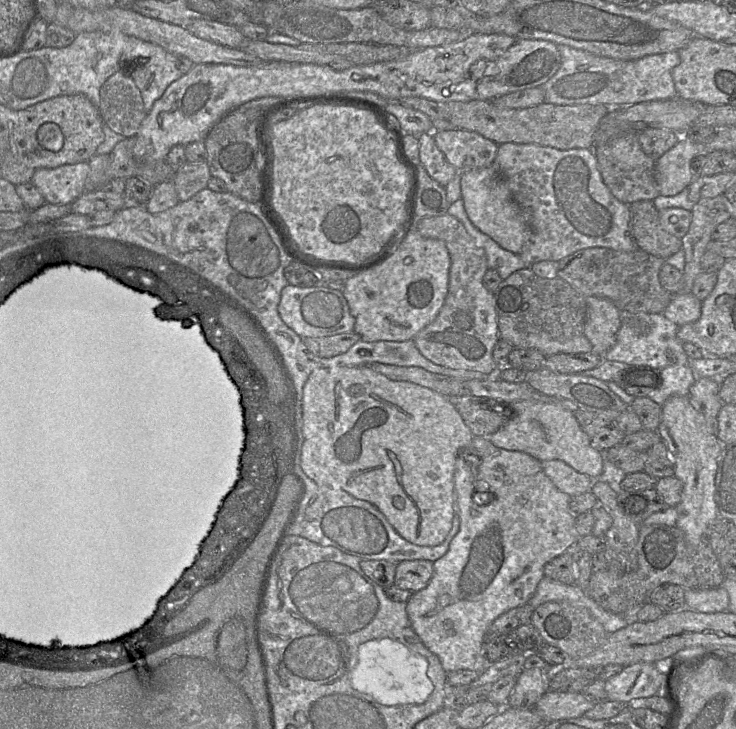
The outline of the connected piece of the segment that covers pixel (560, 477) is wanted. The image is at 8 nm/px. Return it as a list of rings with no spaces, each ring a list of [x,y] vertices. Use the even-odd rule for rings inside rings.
[[[557,459],[540,462],[544,473],[561,492],[572,497],[591,491],[594,480],[565,462]]]

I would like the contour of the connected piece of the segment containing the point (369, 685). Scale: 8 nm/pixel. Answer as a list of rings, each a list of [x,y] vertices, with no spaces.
[[[390,638],[371,640],[359,646],[356,663],[350,672],[350,682],[358,692],[370,695],[387,706],[421,704],[434,690],[428,676],[427,659]]]

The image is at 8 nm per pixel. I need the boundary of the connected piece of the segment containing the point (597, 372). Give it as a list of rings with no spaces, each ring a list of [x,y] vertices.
[[[603,359],[597,367],[578,374],[594,377],[604,382],[614,381],[626,393],[634,397],[650,398],[650,394],[653,394],[657,389],[659,389],[662,383],[661,376],[658,371],[653,370],[650,367],[628,365],[623,362],[610,361],[606,359]]]

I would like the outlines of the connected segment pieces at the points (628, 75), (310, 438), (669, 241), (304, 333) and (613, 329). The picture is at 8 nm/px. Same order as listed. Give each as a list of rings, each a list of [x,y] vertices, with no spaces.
[[[567,45],[557,46],[561,57],[560,67],[542,85],[546,103],[555,105],[603,104],[611,108],[678,97],[672,79],[672,70],[680,63],[678,51],[623,61],[597,56]]]
[[[340,366],[314,369],[303,387],[302,397],[302,446],[300,466],[310,479],[319,485],[341,489],[355,498],[365,500],[375,506],[407,541],[420,546],[441,544],[452,527],[454,516],[454,470],[460,451],[467,448],[474,435],[464,423],[456,408],[448,398],[424,386],[408,382],[394,381],[375,372],[369,366]]]
[[[651,200],[628,205],[631,212],[631,235],[639,249],[663,259],[681,249],[681,239],[668,233],[661,226],[658,210]]]
[[[287,284],[281,291],[278,313],[283,322],[302,338],[326,337],[354,330],[355,319],[342,291],[323,284],[313,287]]]
[[[585,297],[584,334],[592,345],[591,353],[604,355],[615,343],[622,325],[621,311],[608,299]]]

